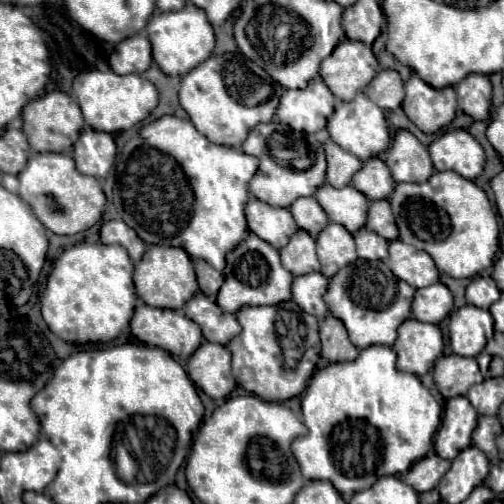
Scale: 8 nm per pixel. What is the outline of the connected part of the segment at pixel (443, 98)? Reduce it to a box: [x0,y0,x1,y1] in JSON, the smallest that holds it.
[402,73,456,133]

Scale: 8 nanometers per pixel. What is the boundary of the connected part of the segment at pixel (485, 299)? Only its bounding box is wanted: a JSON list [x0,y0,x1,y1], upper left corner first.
[466,277,500,309]

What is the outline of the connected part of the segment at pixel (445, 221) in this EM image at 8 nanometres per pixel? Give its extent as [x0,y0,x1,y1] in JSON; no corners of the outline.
[388,171,498,279]

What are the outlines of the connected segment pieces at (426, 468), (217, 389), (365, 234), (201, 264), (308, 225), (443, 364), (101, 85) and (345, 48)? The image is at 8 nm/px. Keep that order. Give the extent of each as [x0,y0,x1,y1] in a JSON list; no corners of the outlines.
[[404,455,450,493],[186,341,236,399],[354,227,388,261],[194,259,224,293],[290,197,328,237],[434,355,484,399],[74,71,158,133],[320,41,380,101]]

